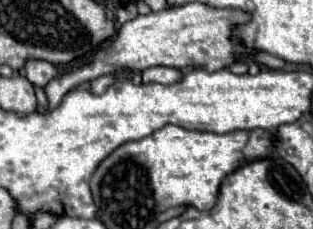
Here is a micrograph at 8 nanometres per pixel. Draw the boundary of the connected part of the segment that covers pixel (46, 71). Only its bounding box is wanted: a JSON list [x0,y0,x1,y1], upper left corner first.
[24,59,58,87]

